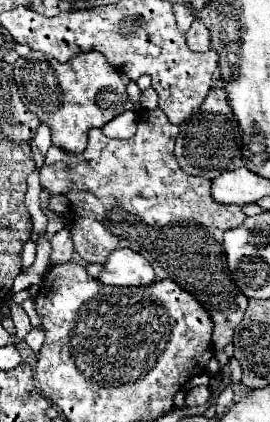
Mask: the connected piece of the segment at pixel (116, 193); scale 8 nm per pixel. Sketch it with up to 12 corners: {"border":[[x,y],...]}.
{"border":[[140,112],[128,140],[48,148],[84,262],[132,248],[232,342],[248,298],[222,234],[240,206],[174,158],[180,128]]}

